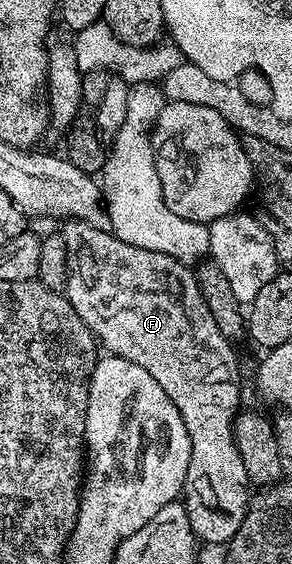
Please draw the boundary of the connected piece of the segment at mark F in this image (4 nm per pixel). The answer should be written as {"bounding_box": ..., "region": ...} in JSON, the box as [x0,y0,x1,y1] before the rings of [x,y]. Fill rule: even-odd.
{"bounding_box":[60,220,252,546],"region":[[[67,220],[63,225],[66,226],[60,230],[60,236],[66,244],[68,259],[64,286],[67,299],[107,354],[128,359],[136,363],[136,367],[144,367],[144,371],[164,387],[164,395],[172,399],[176,411],[180,411],[184,431],[188,431],[190,440],[188,475],[182,484],[188,519],[199,542],[225,546],[236,531],[240,531],[240,523],[244,523],[246,506],[252,496],[252,486],[244,471],[244,459],[240,459],[234,438],[234,419],[240,412],[238,404],[242,401],[235,346],[222,334],[220,327],[216,327],[216,319],[212,319],[212,311],[208,311],[208,303],[204,303],[197,276],[189,264],[166,253],[132,247],[113,233],[96,231],[96,227],[83,221]]]}

